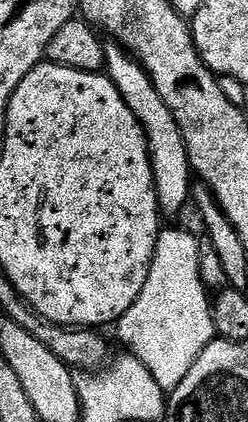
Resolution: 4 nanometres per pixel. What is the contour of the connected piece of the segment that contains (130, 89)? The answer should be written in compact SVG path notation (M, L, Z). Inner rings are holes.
M115 42L105 43L104 65L108 79L114 82L118 94L122 94L126 106L130 106L130 114L138 118L148 139L156 201L160 211L165 217L176 216L184 207L189 207L194 187L194 173L192 164L188 161L188 147L182 138L180 124L174 118L170 106L162 102L162 94L158 94L158 86L154 86L150 74L125 48Z

